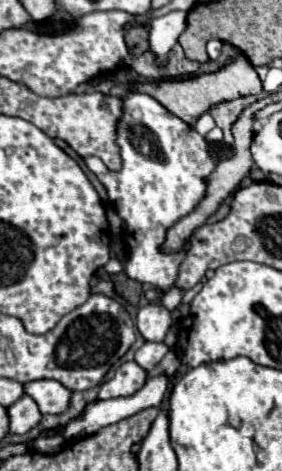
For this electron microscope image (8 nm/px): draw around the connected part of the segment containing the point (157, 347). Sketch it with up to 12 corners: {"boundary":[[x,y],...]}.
{"boundary":[[145,342],[135,352],[135,362],[153,370],[169,348],[163,342]]}

